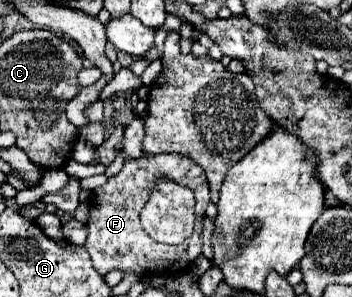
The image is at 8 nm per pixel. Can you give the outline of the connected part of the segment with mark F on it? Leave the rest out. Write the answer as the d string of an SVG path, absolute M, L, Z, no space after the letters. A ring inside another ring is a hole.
M163 153L155 157L143 155L139 161L127 161L121 173L111 177L103 187L95 189L89 201L91 217L89 217L89 237L85 243L85 249L91 255L93 267L107 275L109 271L123 271L123 273L179 273L189 269L191 261L201 251L201 231L203 231L203 217L205 207L209 203L209 185L205 179L205 171L201 165L193 163L189 157L181 157L179 153ZM155 177L171 177L171 181L179 185L187 185L195 193L197 201L197 221L195 231L189 239L185 239L181 245L165 245L153 241L147 233L143 233L139 223L139 213L143 205L147 203L147 197L151 195L151 185L155 183Z

